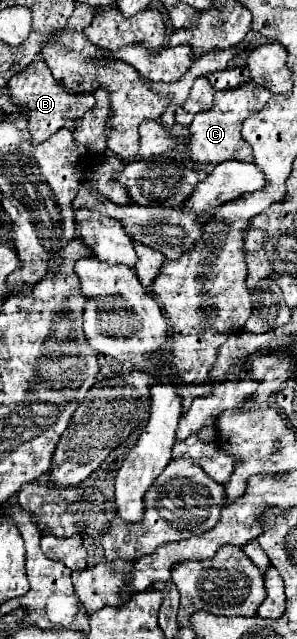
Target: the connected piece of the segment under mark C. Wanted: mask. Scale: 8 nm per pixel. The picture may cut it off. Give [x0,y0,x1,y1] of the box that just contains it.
[188,83,272,165]

